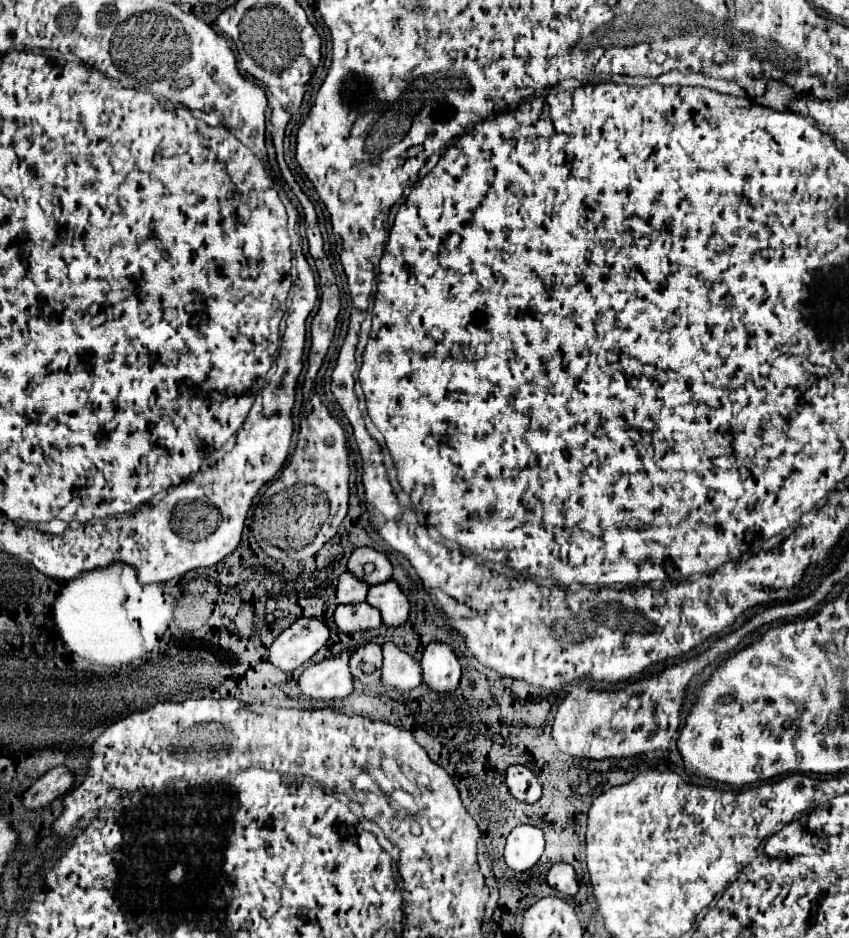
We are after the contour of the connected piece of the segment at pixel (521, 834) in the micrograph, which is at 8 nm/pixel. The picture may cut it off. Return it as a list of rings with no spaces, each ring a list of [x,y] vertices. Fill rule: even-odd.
[[[517,825],[505,843],[505,863],[513,871],[527,871],[531,869],[545,847],[543,831],[533,825]]]

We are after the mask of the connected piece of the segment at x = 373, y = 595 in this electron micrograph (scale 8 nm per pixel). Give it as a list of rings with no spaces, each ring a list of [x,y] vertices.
[[[393,579],[381,585],[373,585],[367,593],[367,603],[381,611],[381,619],[385,625],[403,625],[411,609],[407,597]]]

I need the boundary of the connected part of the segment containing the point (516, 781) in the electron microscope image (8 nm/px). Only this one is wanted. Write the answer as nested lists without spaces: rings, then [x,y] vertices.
[[[511,765],[505,773],[505,783],[509,787],[509,793],[523,803],[535,803],[541,797],[541,785],[527,767],[523,765]]]

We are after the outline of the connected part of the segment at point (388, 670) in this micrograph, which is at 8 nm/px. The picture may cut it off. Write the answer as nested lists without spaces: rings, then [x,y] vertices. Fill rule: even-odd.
[[[385,643],[381,683],[399,691],[411,691],[421,685],[421,667],[395,643]]]

